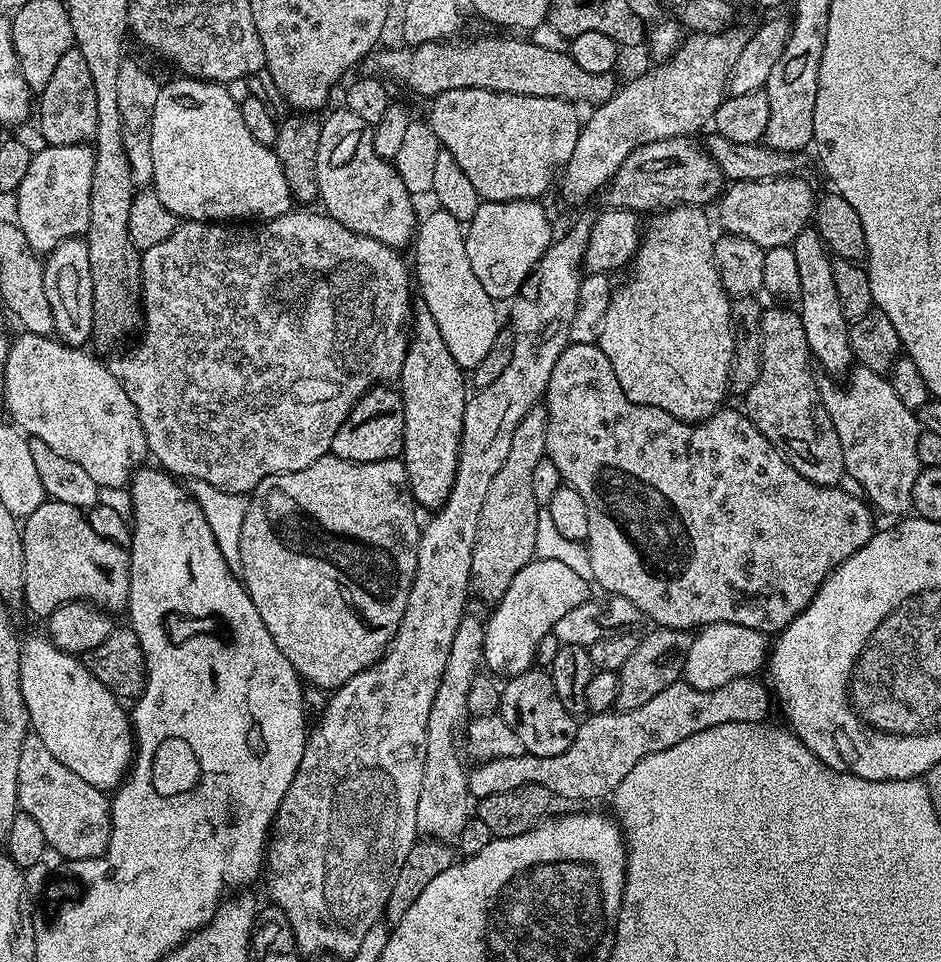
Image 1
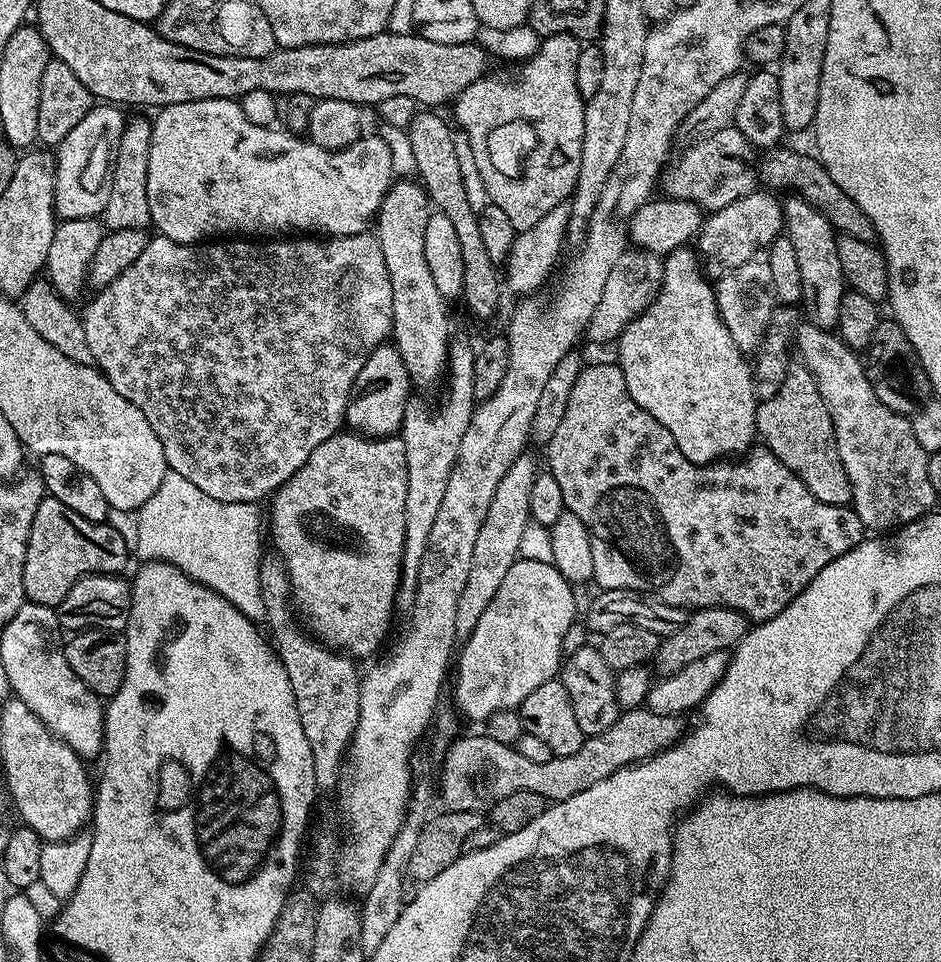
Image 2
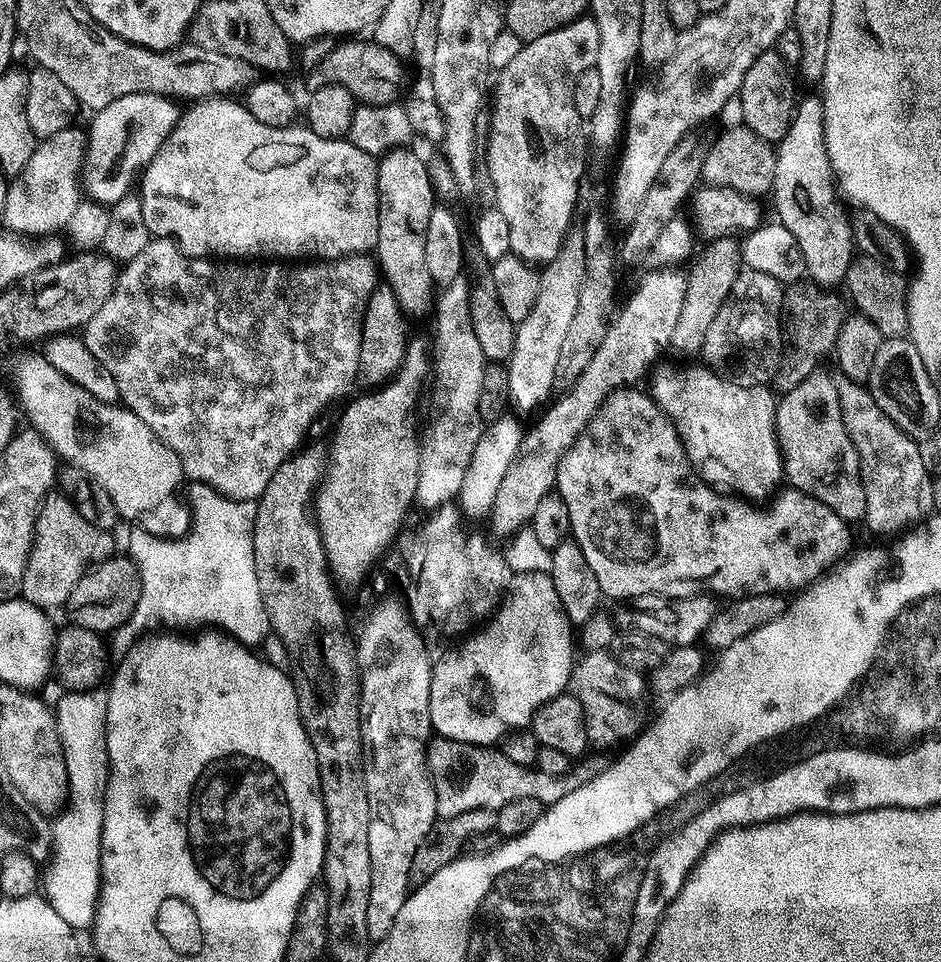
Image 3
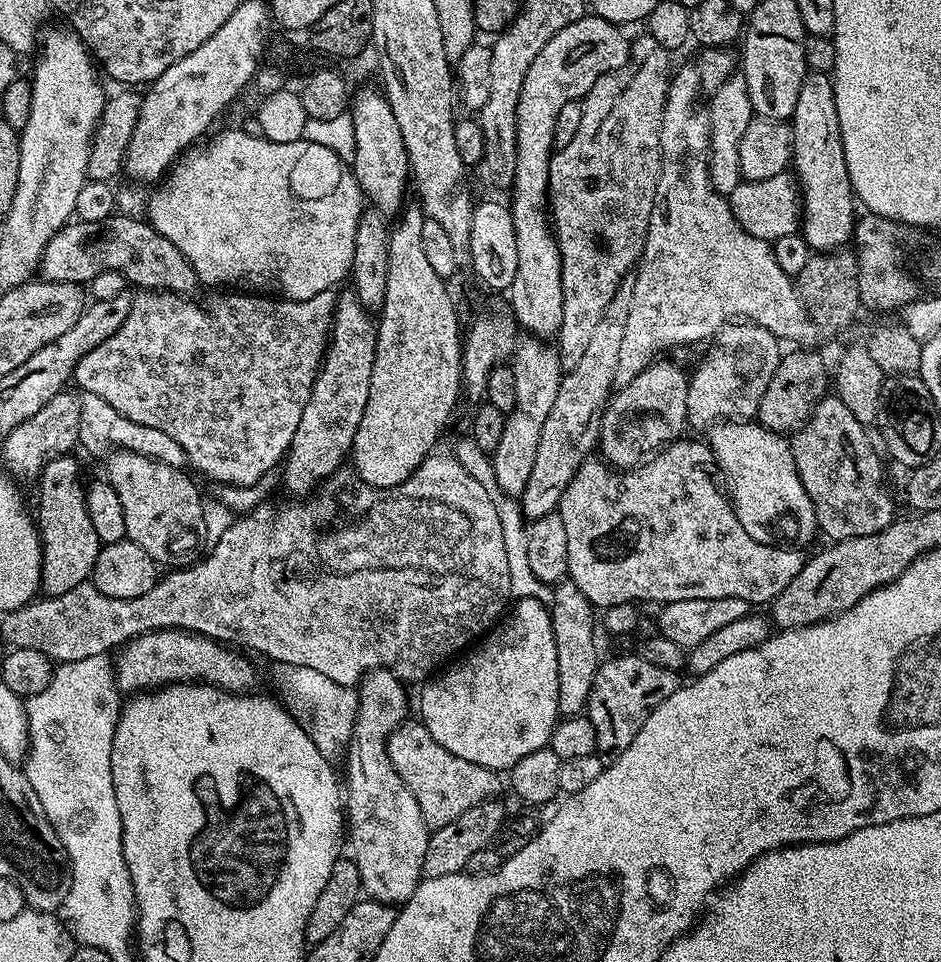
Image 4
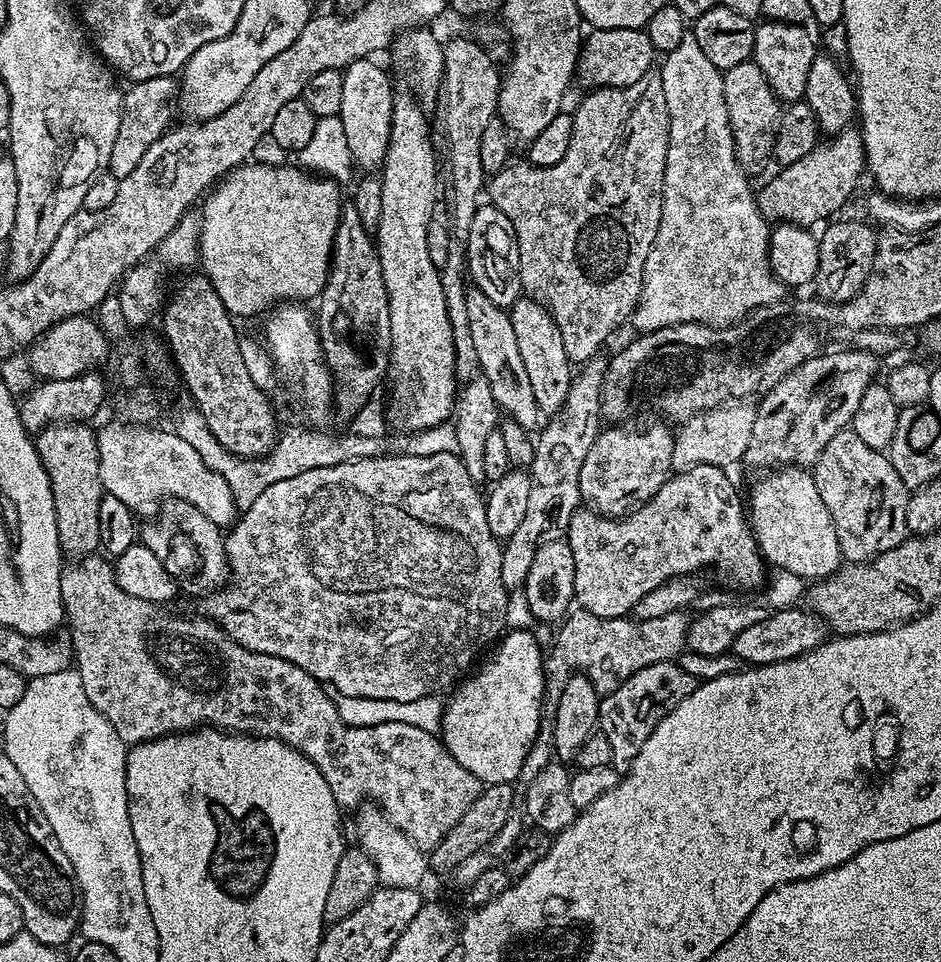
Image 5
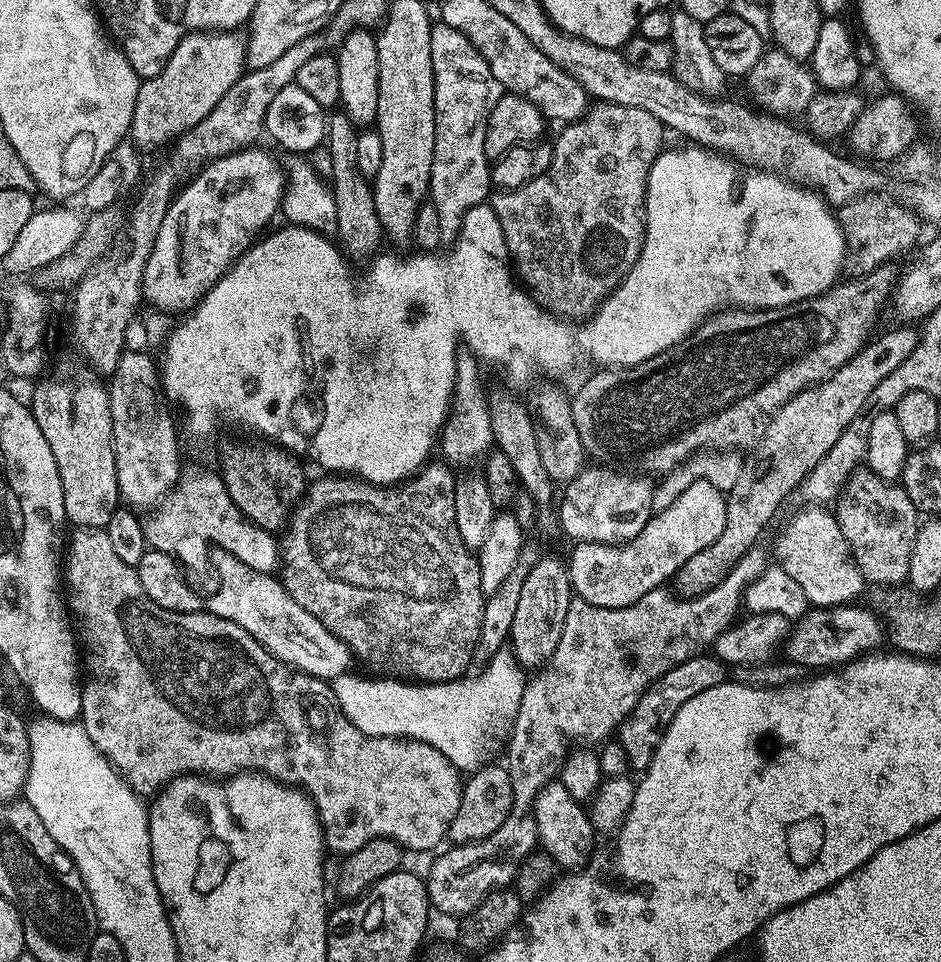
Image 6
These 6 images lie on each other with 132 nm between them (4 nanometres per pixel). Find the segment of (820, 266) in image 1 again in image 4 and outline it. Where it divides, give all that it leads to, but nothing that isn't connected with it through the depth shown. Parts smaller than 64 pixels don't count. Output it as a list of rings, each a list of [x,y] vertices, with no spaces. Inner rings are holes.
[[[809,72],[798,90],[792,125],[792,162],[802,197],[802,235],[813,253],[835,252],[853,239],[858,219],[858,201],[852,191],[850,174],[834,106],[834,86],[827,72]]]

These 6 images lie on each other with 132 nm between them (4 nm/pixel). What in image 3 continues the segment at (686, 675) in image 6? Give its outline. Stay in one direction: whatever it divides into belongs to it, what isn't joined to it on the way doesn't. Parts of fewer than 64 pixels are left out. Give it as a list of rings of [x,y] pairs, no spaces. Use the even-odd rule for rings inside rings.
[[[608,650],[585,651],[582,656],[581,660],[579,657],[573,663],[570,692],[578,698],[578,702],[582,702],[589,745],[593,749],[619,749],[635,740],[645,727],[649,715],[647,696],[650,696],[645,673],[624,665]]]

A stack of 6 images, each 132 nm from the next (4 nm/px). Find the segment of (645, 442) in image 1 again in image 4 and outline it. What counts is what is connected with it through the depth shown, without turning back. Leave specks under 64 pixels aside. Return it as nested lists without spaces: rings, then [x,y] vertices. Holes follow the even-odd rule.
[[[681,438],[661,448],[640,467],[621,472],[613,470],[603,459],[589,458],[585,460],[584,465],[574,474],[570,486],[564,491],[558,509],[562,518],[562,526],[566,526],[566,554],[568,555],[568,576],[571,583],[576,584],[578,590],[582,590],[582,594],[586,594],[590,603],[600,610],[629,602],[641,602],[640,600],[653,600],[656,606],[693,600],[694,598],[703,600],[742,598],[752,606],[764,603],[767,605],[775,600],[776,596],[782,594],[782,590],[786,590],[786,586],[790,586],[790,582],[794,582],[794,578],[804,569],[805,553],[800,553],[803,551],[796,546],[780,548],[781,546],[760,544],[754,538],[750,538],[750,534],[746,534],[746,530],[742,530],[742,522],[738,522],[736,511],[732,509],[729,497],[725,495],[722,488],[722,493],[720,493],[719,487],[721,488],[721,485],[718,483],[718,476],[714,471],[712,449],[703,439],[688,441],[687,438]]]

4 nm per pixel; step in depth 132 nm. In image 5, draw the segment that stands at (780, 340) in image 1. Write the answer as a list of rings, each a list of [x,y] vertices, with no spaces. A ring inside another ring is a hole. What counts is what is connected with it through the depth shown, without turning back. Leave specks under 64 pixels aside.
[[[850,430],[834,434],[810,471],[826,510],[830,510],[840,554],[847,563],[867,564],[879,552],[898,547],[909,535],[906,506],[910,489],[898,478],[898,470],[887,455],[866,446],[858,434]]]

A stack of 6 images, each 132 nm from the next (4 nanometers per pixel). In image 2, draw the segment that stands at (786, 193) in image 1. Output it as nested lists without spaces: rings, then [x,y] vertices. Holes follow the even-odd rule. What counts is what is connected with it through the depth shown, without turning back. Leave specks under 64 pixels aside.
[[[754,190],[730,206],[722,206],[717,212],[708,212],[698,237],[699,255],[703,263],[712,268],[727,270],[755,260],[785,231],[784,210],[781,201],[775,200],[768,190]]]

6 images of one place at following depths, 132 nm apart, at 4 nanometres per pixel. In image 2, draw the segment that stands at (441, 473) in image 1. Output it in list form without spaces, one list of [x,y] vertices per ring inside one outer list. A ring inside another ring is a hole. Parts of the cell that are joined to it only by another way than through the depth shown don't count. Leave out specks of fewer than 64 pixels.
[[[400,178],[385,194],[374,221],[374,235],[382,246],[382,258],[386,261],[390,290],[394,294],[390,340],[396,345],[398,354],[402,354],[402,362],[406,362],[406,370],[417,389],[441,383],[448,366],[450,343],[450,304],[438,290],[426,262],[425,233],[429,213],[430,201],[423,185],[412,178]]]

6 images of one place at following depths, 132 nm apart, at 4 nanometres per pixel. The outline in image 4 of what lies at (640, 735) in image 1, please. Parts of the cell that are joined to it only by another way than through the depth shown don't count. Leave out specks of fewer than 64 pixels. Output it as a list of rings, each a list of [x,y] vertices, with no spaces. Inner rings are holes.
[[[405,722],[392,731],[388,738],[388,757],[394,770],[398,770],[402,782],[406,782],[410,794],[414,794],[429,829],[446,826],[454,822],[458,814],[466,814],[470,806],[478,806],[483,800],[501,795],[501,773],[478,766],[478,762],[466,762],[466,758],[458,758],[458,754],[450,754],[450,750],[434,742],[423,723],[412,723]]]

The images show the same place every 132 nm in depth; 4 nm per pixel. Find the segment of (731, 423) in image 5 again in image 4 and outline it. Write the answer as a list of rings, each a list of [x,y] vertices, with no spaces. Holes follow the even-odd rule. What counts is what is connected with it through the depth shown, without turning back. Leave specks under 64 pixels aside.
[[[729,322],[716,333],[708,357],[691,373],[686,394],[688,424],[707,429],[717,422],[752,418],[760,411],[762,394],[774,378],[782,355],[781,341],[761,324]]]

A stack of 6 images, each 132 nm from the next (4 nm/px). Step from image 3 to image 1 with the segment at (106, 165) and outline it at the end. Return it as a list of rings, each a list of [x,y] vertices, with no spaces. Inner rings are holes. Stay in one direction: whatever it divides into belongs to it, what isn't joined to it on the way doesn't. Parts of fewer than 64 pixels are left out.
[[[88,144],[49,146],[33,155],[26,178],[17,186],[14,223],[37,254],[47,254],[67,240],[83,237],[90,226],[90,192],[94,186],[95,151]]]

